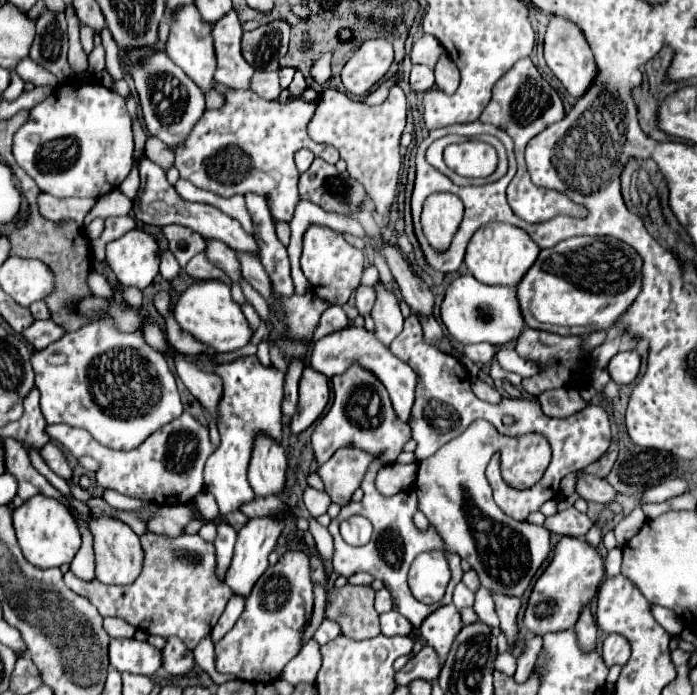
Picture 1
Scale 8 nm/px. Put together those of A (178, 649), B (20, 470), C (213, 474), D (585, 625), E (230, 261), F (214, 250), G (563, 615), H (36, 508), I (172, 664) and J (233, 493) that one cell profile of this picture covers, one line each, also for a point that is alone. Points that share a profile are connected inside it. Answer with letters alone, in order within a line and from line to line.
A I
B
C J
D
E F
G
H

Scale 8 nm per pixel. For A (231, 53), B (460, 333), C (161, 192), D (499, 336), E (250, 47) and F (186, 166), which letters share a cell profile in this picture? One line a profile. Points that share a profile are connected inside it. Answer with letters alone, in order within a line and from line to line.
A
B D
C
E
F

